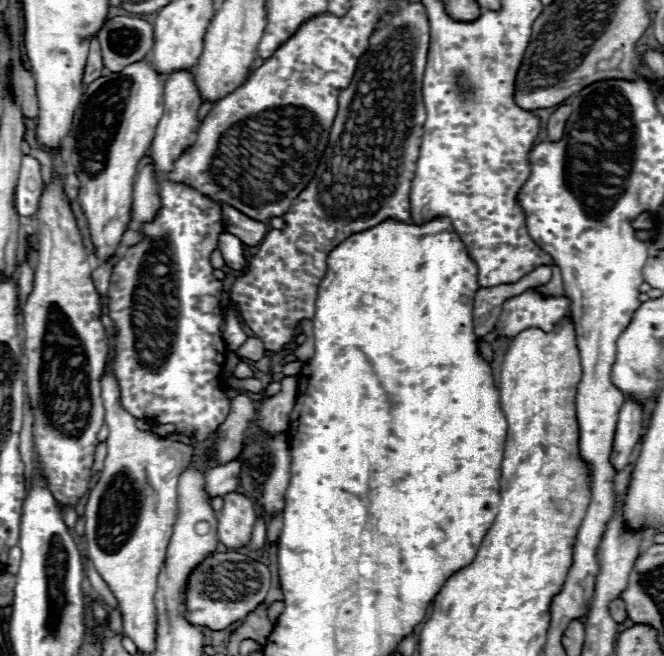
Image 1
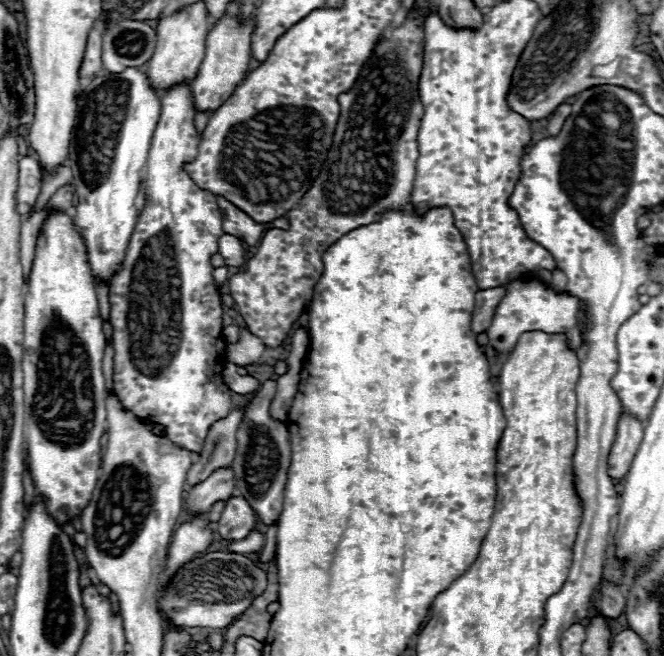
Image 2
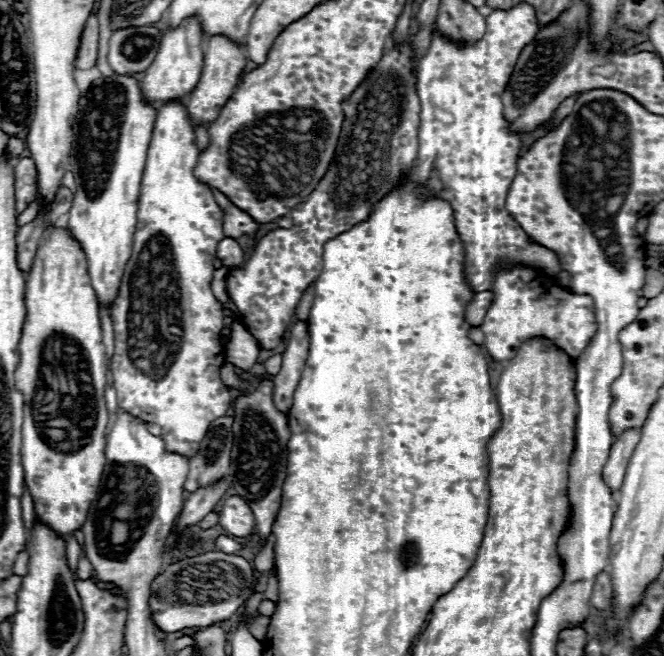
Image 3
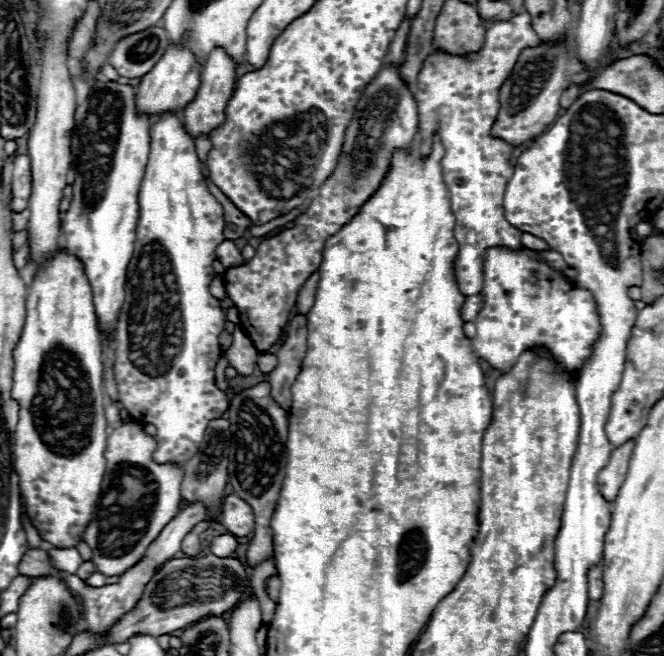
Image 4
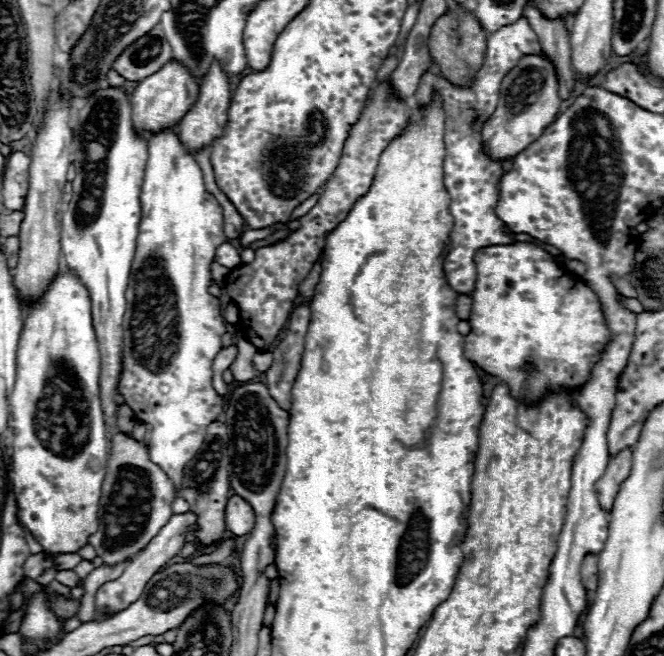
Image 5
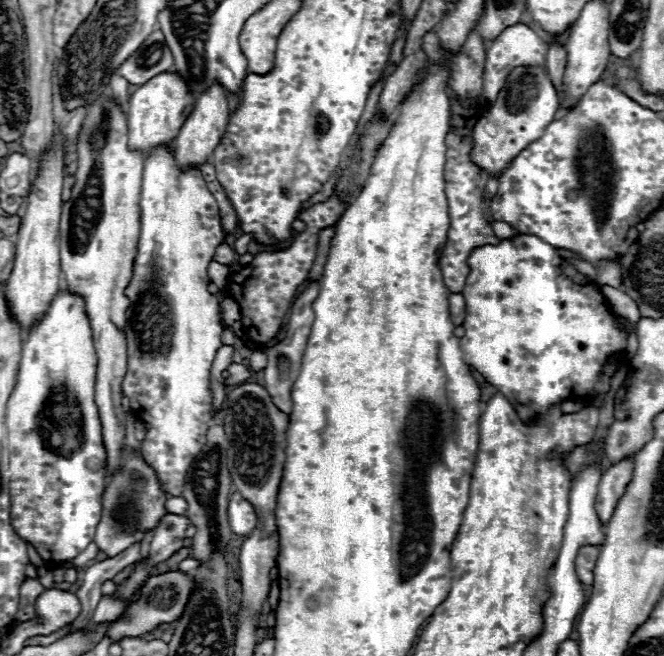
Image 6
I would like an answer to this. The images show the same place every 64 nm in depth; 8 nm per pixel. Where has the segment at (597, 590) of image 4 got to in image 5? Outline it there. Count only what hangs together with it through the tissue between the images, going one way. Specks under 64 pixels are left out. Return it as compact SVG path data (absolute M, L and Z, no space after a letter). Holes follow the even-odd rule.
M586 556L580 574L582 574L584 586L590 592L596 592L596 588L598 588L598 560L596 560L596 556Z

